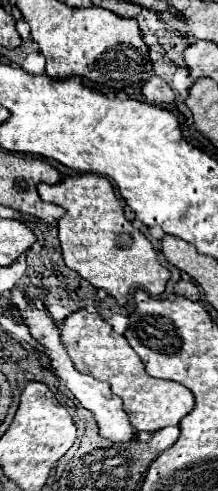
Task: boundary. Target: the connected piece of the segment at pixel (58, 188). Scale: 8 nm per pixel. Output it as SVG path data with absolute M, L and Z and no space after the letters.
M86 173L82 177L60 179L54 185L38 183L38 195L44 201L66 209L66 215L58 221L62 255L66 265L90 285L106 289L108 295L112 295L120 305L128 303L128 293L132 289L144 289L154 297L164 293L170 271L158 263L156 251L152 249L152 243L146 239L146 235L134 229L124 217L120 199L114 199L116 195L112 193L108 179Z

